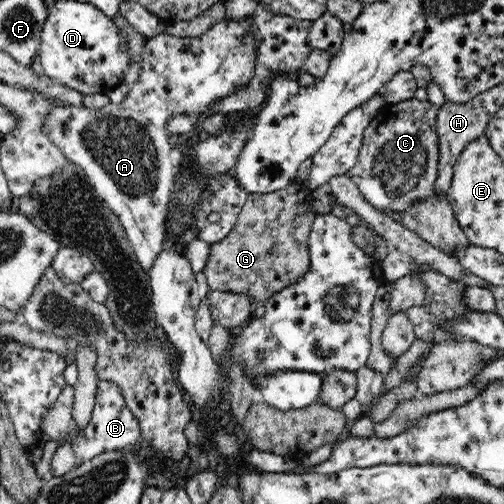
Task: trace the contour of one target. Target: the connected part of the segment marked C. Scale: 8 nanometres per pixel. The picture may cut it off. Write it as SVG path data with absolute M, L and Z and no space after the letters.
M416 97L395 104L382 104L377 115L364 132L356 164L346 174L358 185L360 192L380 211L397 217L406 205L414 199L425 197L435 186L438 162L438 131L436 115L439 107L428 98L418 100Z

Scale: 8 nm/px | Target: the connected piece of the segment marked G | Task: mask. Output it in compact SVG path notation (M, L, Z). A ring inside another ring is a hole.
M307 181L294 182L282 190L266 194L249 193L232 230L215 243L209 243L209 257L204 266L204 275L209 288L214 293L244 293L256 306L264 304L268 297L286 288L301 277L310 266L308 235L313 220L320 214L314 208L313 192L308 188Z

